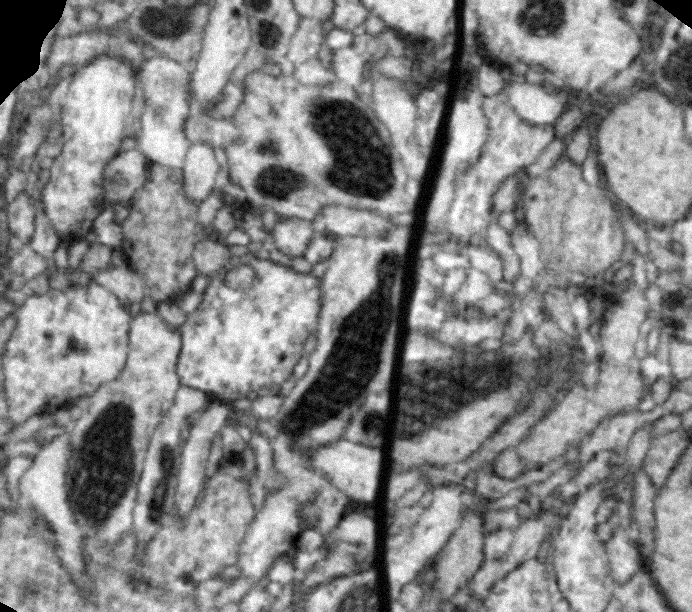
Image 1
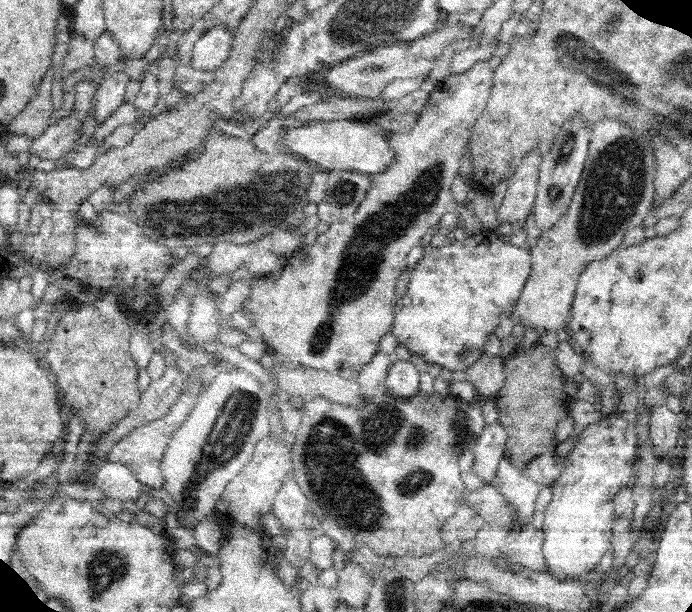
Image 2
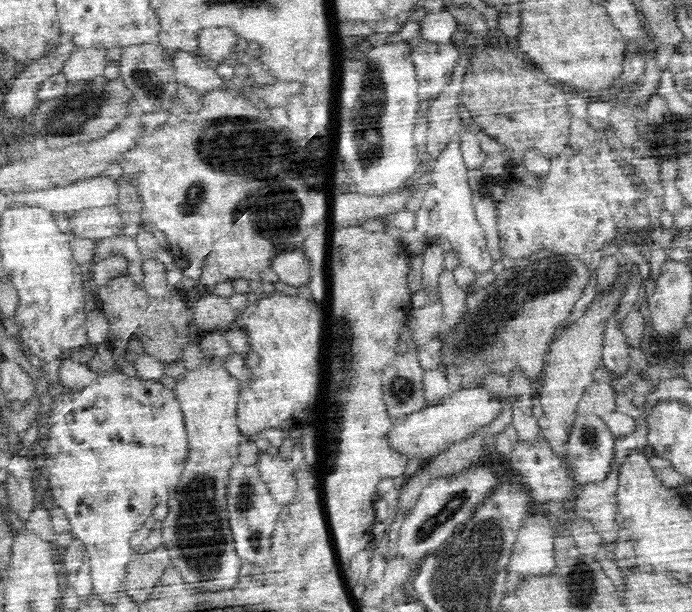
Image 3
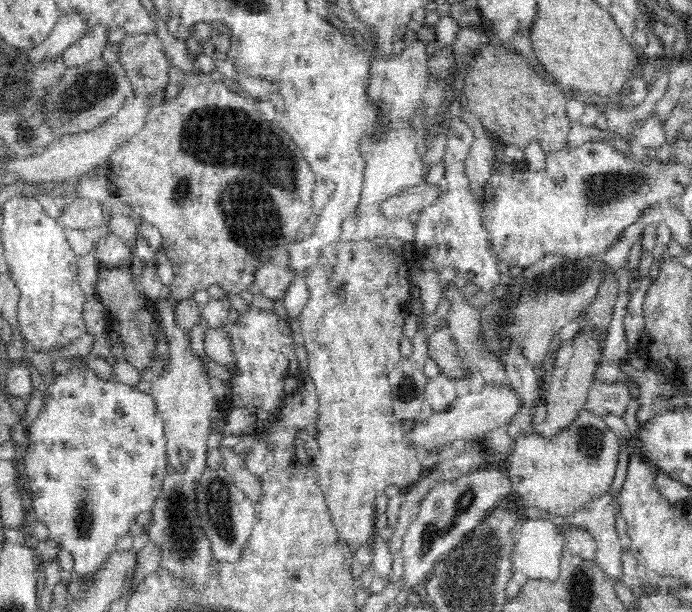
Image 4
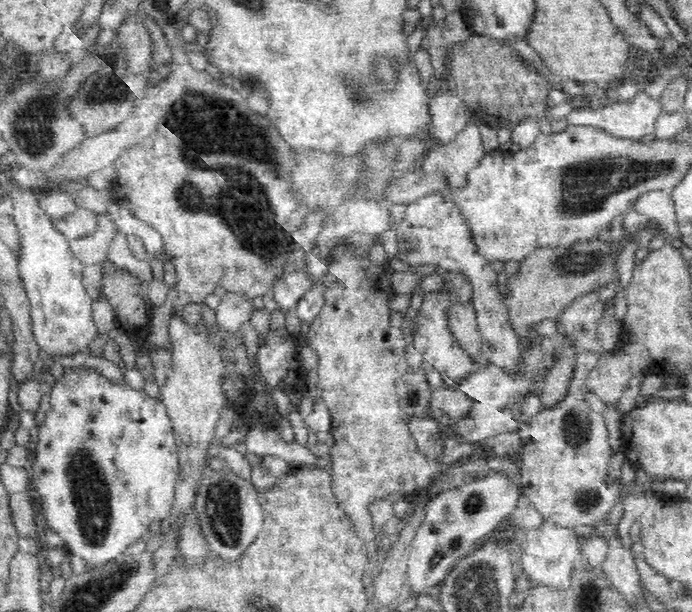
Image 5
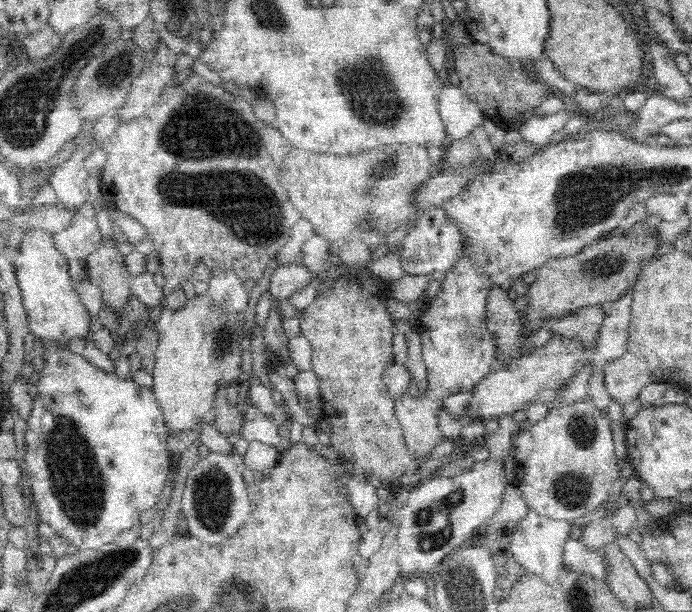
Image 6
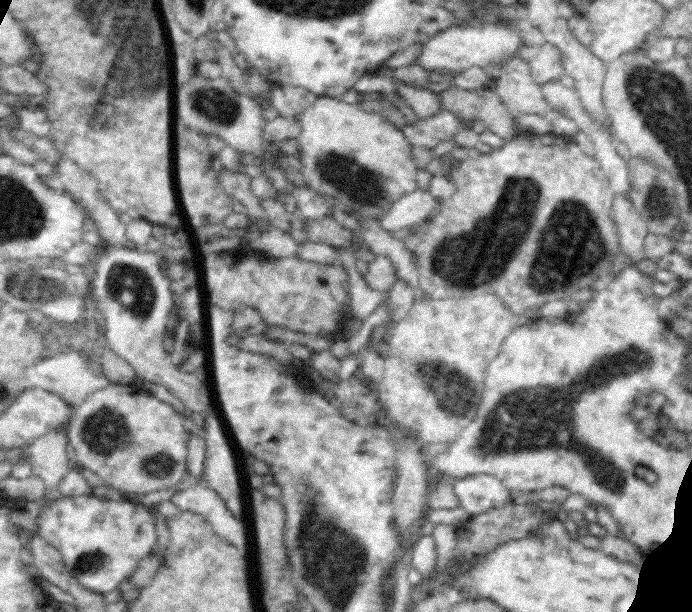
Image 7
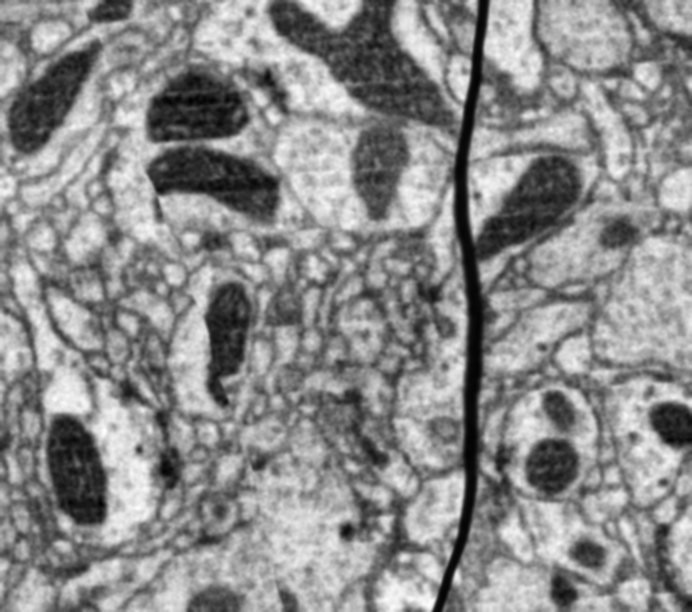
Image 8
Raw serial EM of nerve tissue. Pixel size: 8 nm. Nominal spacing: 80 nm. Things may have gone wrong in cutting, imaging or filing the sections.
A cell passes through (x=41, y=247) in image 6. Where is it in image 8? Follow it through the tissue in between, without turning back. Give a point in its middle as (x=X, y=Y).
(x=82, y=326)

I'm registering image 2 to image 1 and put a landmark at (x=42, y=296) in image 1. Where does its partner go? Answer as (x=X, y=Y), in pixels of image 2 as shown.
(x=654, y=354)

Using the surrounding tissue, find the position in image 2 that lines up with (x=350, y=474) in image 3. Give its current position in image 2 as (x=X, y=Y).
(x=426, y=151)

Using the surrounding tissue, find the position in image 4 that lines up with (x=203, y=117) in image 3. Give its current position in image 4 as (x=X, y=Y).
(x=196, y=111)

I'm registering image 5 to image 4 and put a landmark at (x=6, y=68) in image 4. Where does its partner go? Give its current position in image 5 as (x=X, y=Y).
(x=16, y=76)

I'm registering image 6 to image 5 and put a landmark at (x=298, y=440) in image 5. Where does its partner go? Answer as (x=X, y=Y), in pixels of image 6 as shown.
(x=288, y=432)

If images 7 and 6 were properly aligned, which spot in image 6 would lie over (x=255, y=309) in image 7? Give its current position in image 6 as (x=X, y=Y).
(x=379, y=375)

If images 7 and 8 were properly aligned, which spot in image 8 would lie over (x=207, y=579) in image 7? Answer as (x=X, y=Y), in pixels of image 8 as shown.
(x=649, y=321)

